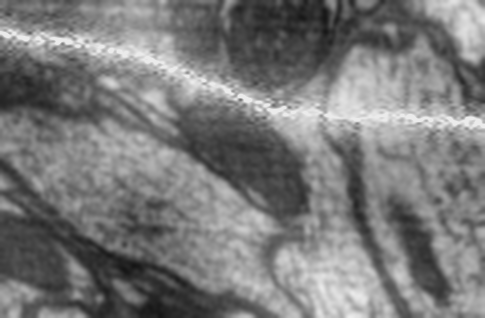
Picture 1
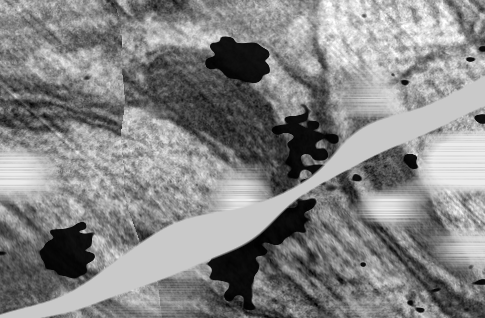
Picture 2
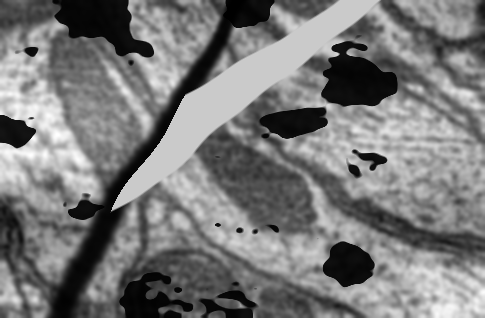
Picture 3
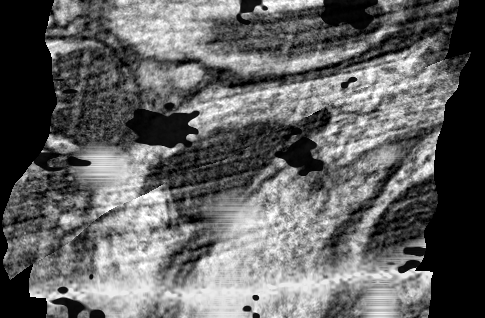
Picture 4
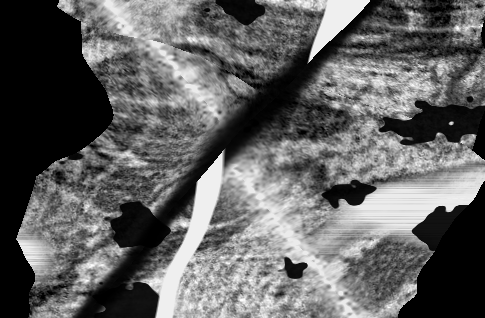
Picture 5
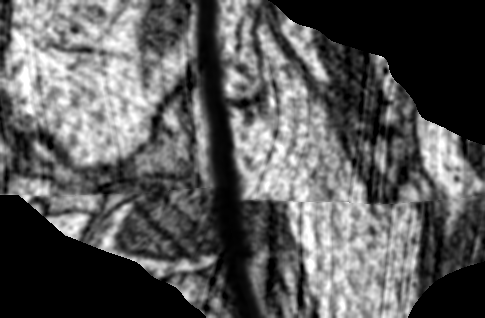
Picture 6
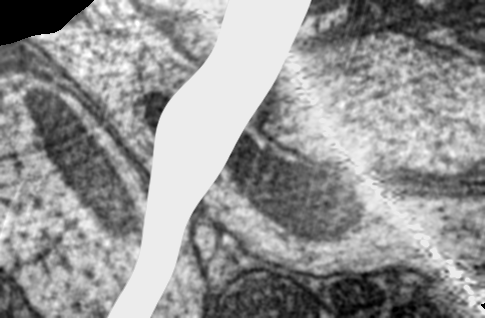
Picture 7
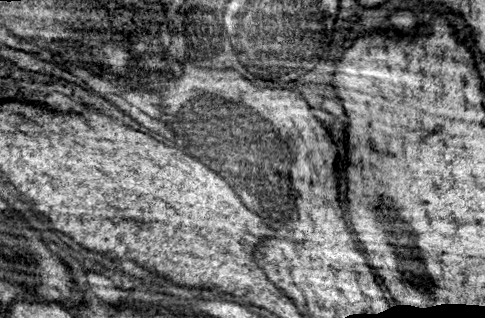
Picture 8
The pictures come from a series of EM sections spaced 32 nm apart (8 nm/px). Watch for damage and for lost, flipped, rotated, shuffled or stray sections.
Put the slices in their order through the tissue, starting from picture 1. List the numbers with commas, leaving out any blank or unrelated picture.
1, 8, 6, 2, 4, 7, 5, 3

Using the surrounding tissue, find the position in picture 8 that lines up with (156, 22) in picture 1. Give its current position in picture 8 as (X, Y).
(167, 28)

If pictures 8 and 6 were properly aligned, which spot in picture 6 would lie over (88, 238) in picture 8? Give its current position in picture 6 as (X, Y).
(361, 194)

